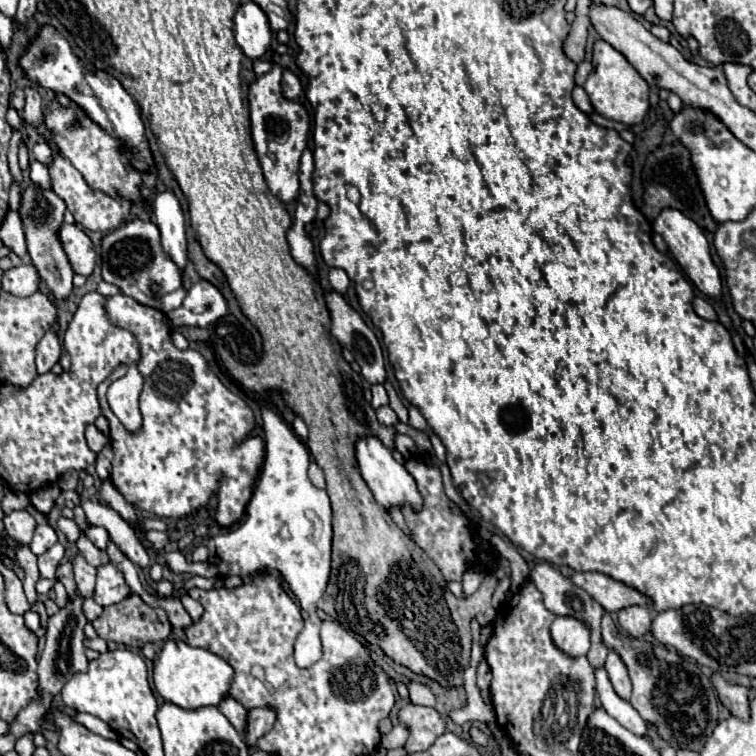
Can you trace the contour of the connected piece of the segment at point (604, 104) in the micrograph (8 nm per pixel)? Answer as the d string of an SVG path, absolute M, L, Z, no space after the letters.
M603 39L595 41L593 45L593 73L585 81L585 91L589 95L589 101L593 109L613 121L621 121L625 125L635 125L641 123L647 109L649 109L649 85L647 81L635 71L635 67L609 43Z

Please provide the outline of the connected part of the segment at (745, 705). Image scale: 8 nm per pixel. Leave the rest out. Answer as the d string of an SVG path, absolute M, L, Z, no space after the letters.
M715 675L711 679L719 693L719 701L735 715L737 719L749 719L749 689L741 685L727 683L721 675Z

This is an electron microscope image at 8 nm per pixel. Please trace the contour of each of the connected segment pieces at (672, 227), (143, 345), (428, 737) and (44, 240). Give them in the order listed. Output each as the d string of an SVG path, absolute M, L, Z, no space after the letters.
M669 207L667 211L661 211L659 213L659 217L655 219L653 229L665 239L665 243L669 245L670 254L682 271L685 271L686 277L690 281L693 281L693 285L699 291L703 291L705 295L719 299L721 297L721 277L719 277L717 267L713 265L709 243L707 243L703 231L699 229L699 225L693 219L687 219L681 211L675 211L675 209Z
M117 293L105 299L105 313L111 325L131 331L139 341L137 369L145 379L139 397L143 415L139 431L127 431L113 411L109 411L105 399L109 383L123 377L127 365L119 365L97 387L101 411L111 427L113 485L137 509L149 511L161 519L185 517L205 507L209 499L217 495L217 523L221 527L237 523L251 499L265 455L263 439L253 435L253 411L219 381L199 351L181 351L171 343L171 327L163 311L145 307Z
M413 703L399 711L399 721L411 729L411 735L405 743L407 753L427 751L445 731L445 721L435 709L419 707Z
M29 185L21 193L21 203L19 203L19 217L25 229L25 241L27 241L27 251L31 257L33 267L37 269L39 279L47 285L47 291L55 297L53 303L65 301L71 295L73 289L73 269L67 259L67 253L63 251L63 245L59 243L59 227L63 225L63 215L65 215L67 205L59 195L55 195L53 189L43 189L39 185Z

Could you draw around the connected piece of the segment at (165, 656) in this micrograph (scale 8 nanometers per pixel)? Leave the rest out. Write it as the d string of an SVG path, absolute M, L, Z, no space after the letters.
M167 639L155 657L153 663L153 683L157 693L179 707L185 709L197 709L203 705L219 705L219 701L229 695L233 669L229 663L225 663L221 657L213 655L207 649L191 647L183 641Z

